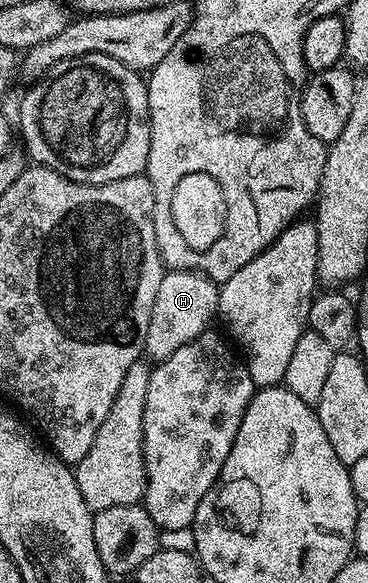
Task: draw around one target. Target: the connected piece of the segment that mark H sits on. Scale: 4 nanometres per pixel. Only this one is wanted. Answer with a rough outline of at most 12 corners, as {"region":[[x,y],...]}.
{"region":[[165,270],[144,355],[165,359],[217,318],[218,284]]}

